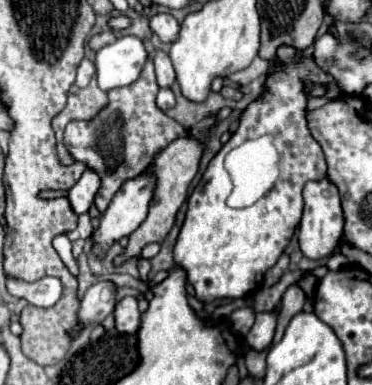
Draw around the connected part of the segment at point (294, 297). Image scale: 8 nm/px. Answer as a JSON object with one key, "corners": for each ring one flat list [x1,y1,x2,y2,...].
{"corners":[[297,285,287,287,287,291,285,291,281,303,279,303,279,321,277,321,277,331,275,331,273,343,277,343,283,337,287,323,291,321,293,315,303,311,303,305,305,305,305,293]]}

